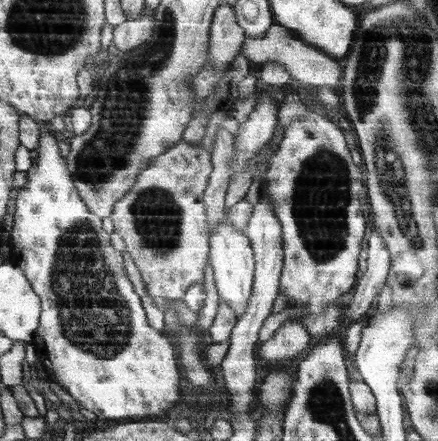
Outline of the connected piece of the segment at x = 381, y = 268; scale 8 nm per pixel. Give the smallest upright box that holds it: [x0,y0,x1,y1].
[344,229,390,322]

